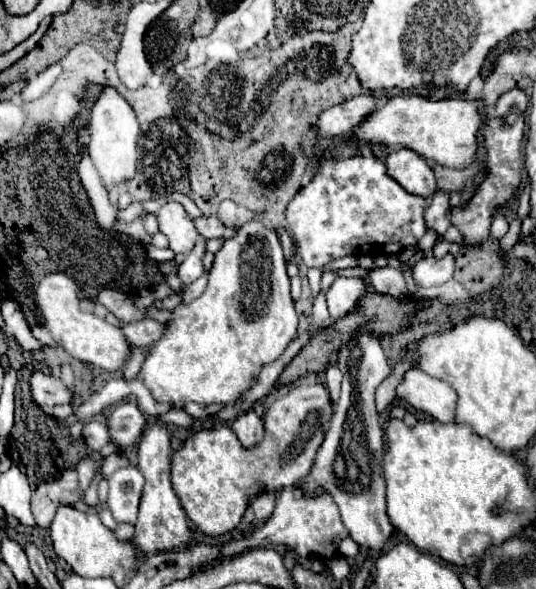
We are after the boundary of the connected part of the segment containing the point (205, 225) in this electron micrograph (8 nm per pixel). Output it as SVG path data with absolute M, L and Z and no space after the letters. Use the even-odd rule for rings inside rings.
M199 217L199 219L195 219L195 227L197 227L199 235L203 235L205 239L225 235L225 227L217 217Z

